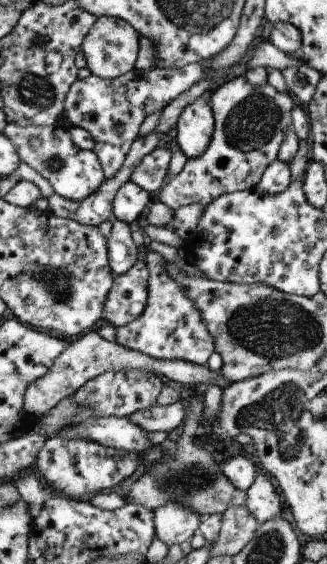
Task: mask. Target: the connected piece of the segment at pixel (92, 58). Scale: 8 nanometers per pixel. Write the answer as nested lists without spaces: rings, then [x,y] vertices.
[[[101,16],[87,34],[82,45],[82,53],[87,61],[87,67],[93,74],[114,80],[136,68],[141,47],[140,33],[121,18]]]

